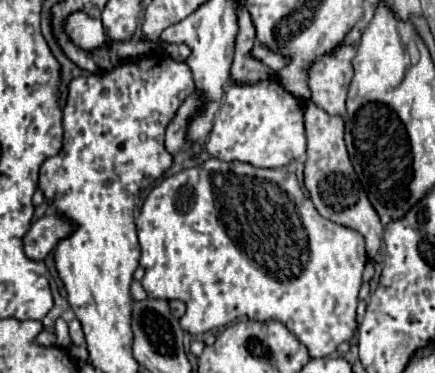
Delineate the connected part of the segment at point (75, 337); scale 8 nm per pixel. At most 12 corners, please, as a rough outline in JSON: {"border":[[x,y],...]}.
{"border":[[80,322],[68,325],[72,343],[83,344],[85,338]]}

